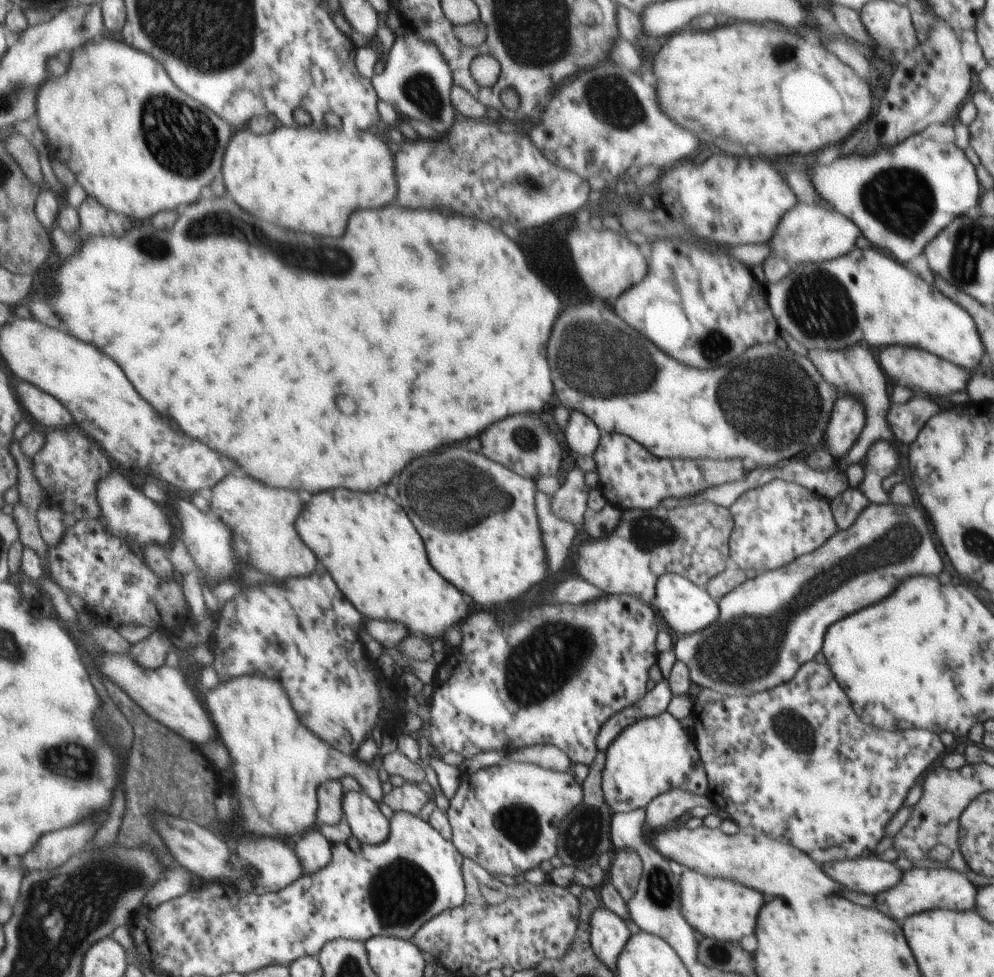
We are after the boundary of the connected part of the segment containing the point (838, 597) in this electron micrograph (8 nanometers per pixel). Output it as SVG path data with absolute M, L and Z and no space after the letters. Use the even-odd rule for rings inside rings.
M869 504L865 506L859 516L855 518L855 522L852 522L846 529L839 530L835 536L831 537L823 546L813 551L809 555L803 555L794 561L791 561L786 567L779 567L773 571L762 572L759 574L749 575L742 584L738 584L733 587L725 596L722 596L718 601L718 619L710 624L709 627L705 627L702 631L695 631L690 635L681 635L674 638L672 651L676 660L680 660L685 663L689 671L689 678L697 686L703 688L710 688L717 694L727 696L739 696L747 695L751 693L764 691L778 684L787 682L790 678L793 678L798 672L798 668L803 663L819 658L819 652L822 648L822 638L825 634L827 626L831 626L835 620L841 620L843 616L863 608L863 606L869 606L869 604L875 604L879 600L883 600L885 596L889 596L895 586L905 580L905 578L911 578L911 576L917 576L917 574L923 574L923 576L937 576L939 572L943 570L943 564L941 564L941 556L931 540L931 534L929 534L929 526L923 518L923 514L913 508L913 506L875 506L875 504Z

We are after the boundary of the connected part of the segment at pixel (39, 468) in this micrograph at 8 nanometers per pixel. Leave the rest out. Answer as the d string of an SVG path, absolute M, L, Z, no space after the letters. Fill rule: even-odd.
M67 426L67 428L57 428L49 430L45 434L45 446L40 448L32 464L34 465L34 475L38 478L38 483L45 493L49 490L49 468L53 466L53 488L65 488L65 502L69 504L59 504L60 510L69 517L70 520L97 519L100 520L100 508L97 500L98 482L113 470L109 456L93 442L89 440L79 426Z

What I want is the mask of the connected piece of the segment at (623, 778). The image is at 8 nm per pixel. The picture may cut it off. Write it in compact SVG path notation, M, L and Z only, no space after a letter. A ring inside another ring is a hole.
M665 711L661 715L636 720L625 727L609 743L604 750L604 755L600 787L604 801L612 813L626 813L636 808L646 807L651 799L670 788L680 788L694 795L703 795L705 788L709 788L709 782L705 782L706 772L697 772L697 770L703 770L704 766L701 766L702 762L697 758L695 746L689 742L687 734L677 724L677 719L671 718Z

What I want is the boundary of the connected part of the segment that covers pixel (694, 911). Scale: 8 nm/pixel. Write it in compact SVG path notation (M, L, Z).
M682 868L680 876L681 912L695 932L726 943L739 942L743 936L753 932L757 912L763 904L762 893L732 880L703 876L687 868Z

